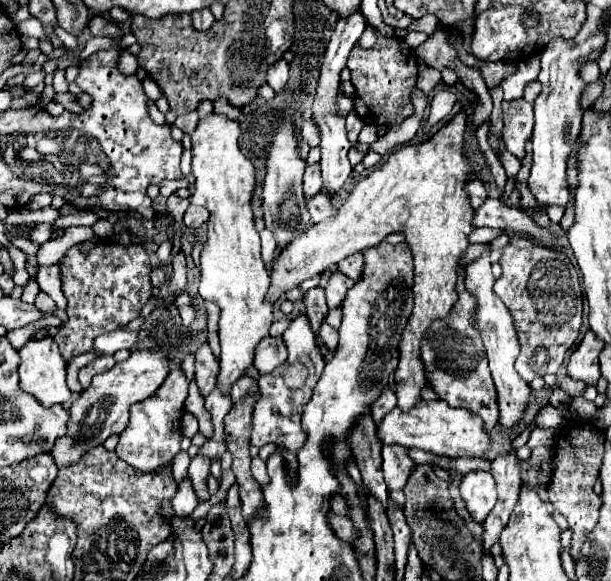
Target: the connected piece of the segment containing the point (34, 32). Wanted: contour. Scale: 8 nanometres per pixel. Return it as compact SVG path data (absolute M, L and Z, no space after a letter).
M31 17L31 19L27 19L25 23L21 23L21 25L17 25L19 27L19 33L25 33L25 35L31 35L31 37L43 37L45 33L43 33L43 25L35 19L35 17Z

